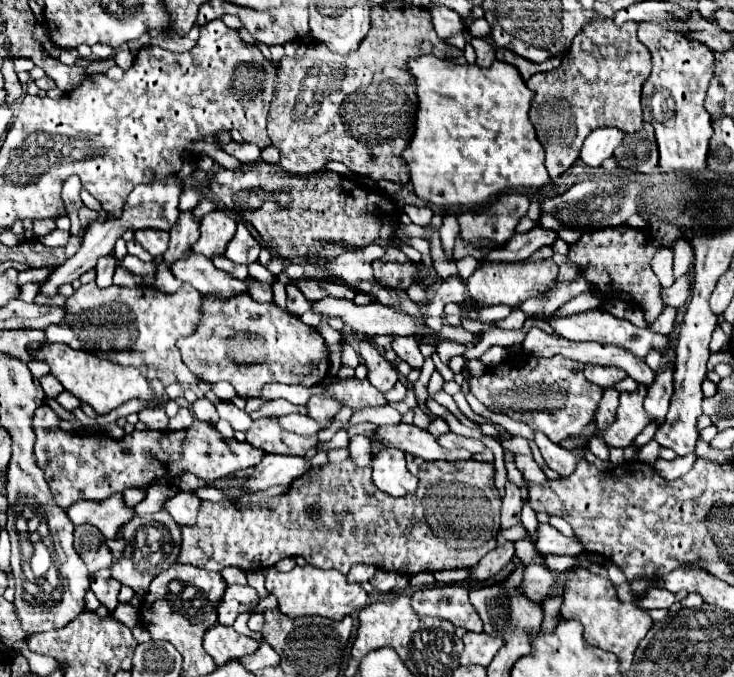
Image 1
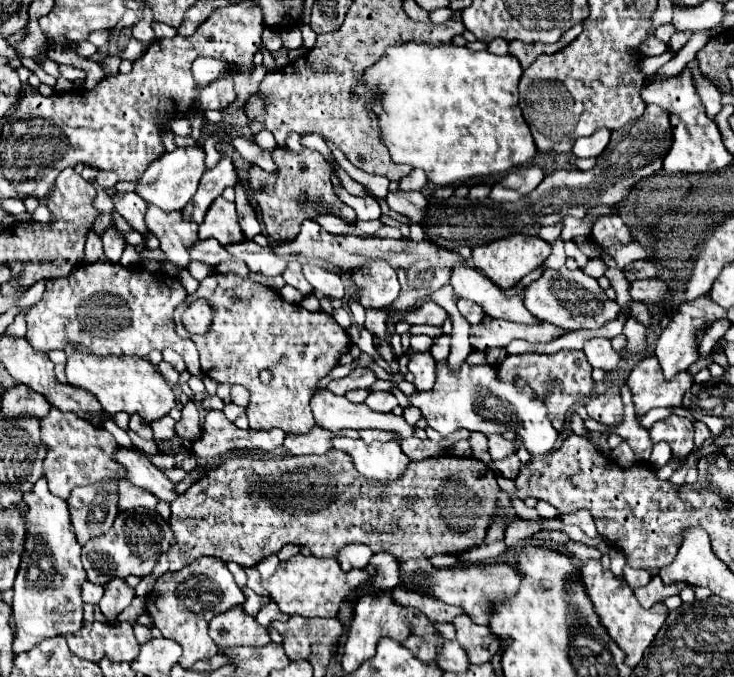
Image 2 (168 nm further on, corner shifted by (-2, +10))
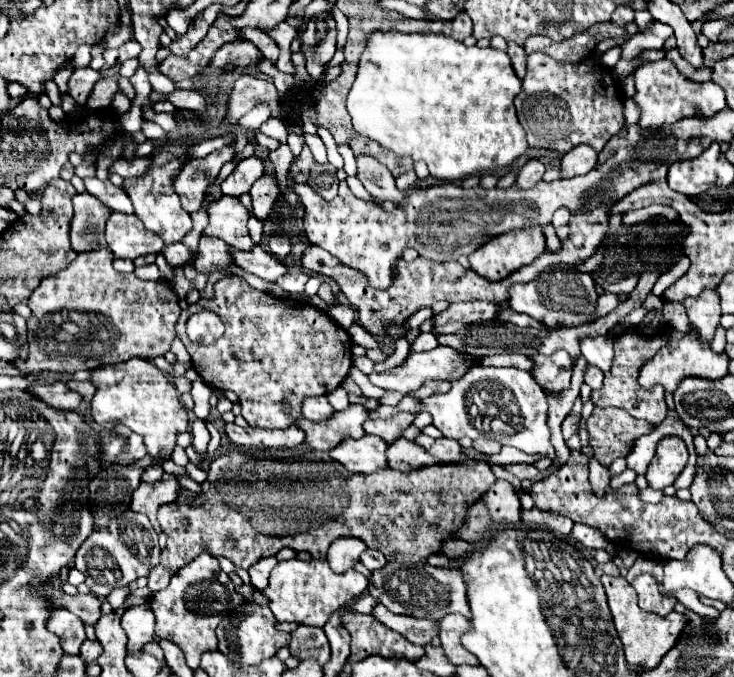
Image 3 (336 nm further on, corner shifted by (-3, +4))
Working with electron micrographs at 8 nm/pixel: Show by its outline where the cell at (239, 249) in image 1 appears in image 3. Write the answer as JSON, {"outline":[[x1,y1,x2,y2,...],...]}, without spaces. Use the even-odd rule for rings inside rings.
{"outline":[[272,173,262,175,252,185,250,195,252,195,252,205,254,205,256,219,264,221,264,217,270,213,270,209,274,207,274,203,282,197,282,191,280,191,280,185,278,185,276,175,272,175]]}

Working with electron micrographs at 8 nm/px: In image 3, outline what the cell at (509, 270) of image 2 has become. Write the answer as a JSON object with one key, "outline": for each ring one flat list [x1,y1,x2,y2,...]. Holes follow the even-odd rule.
{"outline":[[530,227,530,229,516,229,516,231,508,231,504,235,498,235,494,239,490,239,488,243,484,243,480,249,476,249,468,259,470,259,470,267,490,279,490,281,500,281,506,275,510,275,512,271,530,265,536,257,540,257,546,251,546,239,540,227]]}

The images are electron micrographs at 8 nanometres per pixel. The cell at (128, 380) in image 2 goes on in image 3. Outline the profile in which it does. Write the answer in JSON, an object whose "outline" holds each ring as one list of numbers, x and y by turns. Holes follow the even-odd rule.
{"outline":[[130,359,116,367,96,369,90,381,96,385,96,395,92,397,90,407,92,419,102,429,112,429,122,423,130,431,142,435,146,451,152,457,152,465,162,465,164,459,172,457,176,435,188,431,188,411,166,373,162,373,152,361]]}

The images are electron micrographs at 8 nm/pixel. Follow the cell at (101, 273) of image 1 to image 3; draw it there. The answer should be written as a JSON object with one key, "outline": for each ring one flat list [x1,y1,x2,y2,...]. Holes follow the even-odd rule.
{"outline":[[114,213,108,219,106,243,112,249,116,259,136,259,148,253,160,253,164,249,164,241,148,231,136,215]]}

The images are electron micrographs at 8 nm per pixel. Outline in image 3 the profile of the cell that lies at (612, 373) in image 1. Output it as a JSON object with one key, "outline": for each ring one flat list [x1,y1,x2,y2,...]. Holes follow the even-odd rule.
{"outline":[[610,335,584,337,580,339,580,349,586,361,600,367,600,371,606,373,608,367,612,365,612,337]]}

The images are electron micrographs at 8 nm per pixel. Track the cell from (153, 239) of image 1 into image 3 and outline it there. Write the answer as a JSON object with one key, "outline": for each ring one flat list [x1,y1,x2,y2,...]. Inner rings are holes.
{"outline":[[88,177,88,179,84,179,84,187,90,195,96,195,100,201,108,203,108,207,112,207,112,211,120,211,120,213,128,213,128,215,134,213,134,207,130,203,128,195,120,187,112,185,110,181,100,181,98,177]]}

